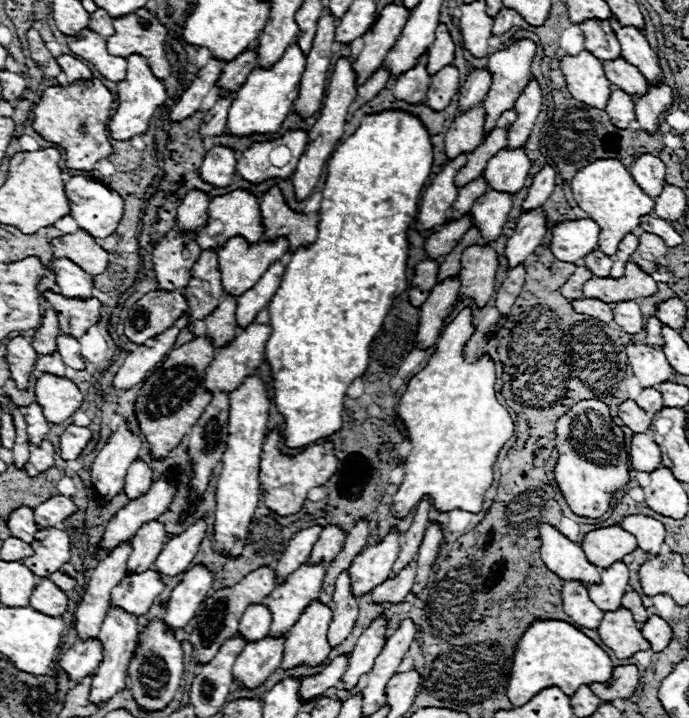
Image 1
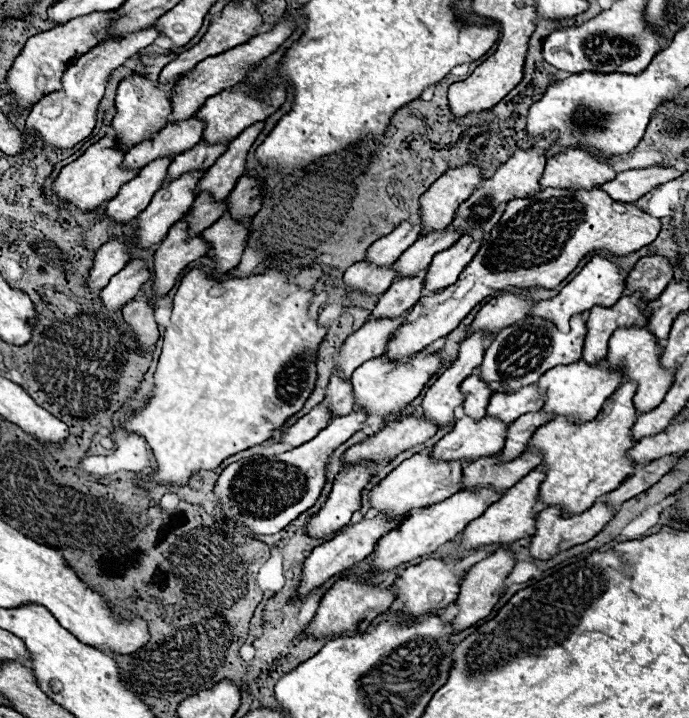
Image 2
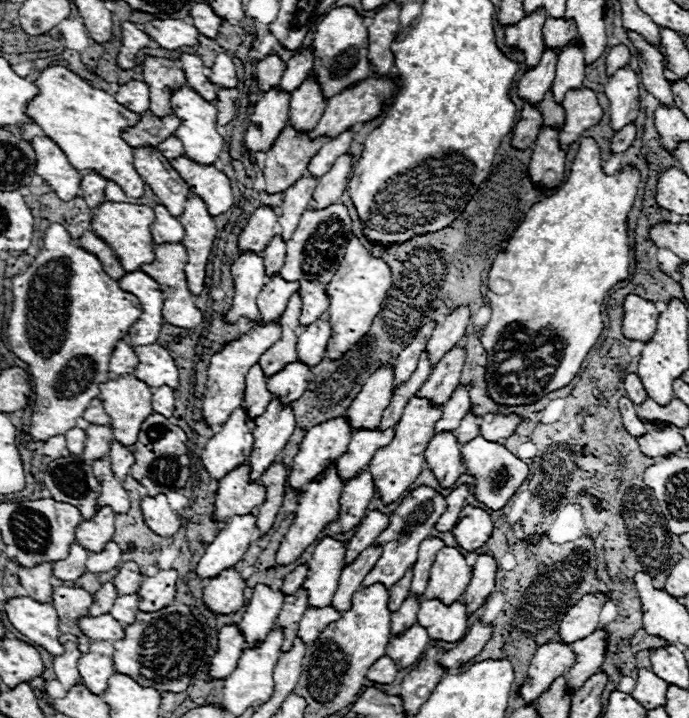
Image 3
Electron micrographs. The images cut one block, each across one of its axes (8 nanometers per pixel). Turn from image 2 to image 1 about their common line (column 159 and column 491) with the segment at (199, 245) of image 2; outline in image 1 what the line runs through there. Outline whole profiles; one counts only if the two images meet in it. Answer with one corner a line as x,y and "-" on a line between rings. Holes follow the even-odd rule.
486,244
470,246
462,252
462,270
458,272
460,294
458,300
472,298
476,308
486,306
494,294
494,280
498,270
498,254

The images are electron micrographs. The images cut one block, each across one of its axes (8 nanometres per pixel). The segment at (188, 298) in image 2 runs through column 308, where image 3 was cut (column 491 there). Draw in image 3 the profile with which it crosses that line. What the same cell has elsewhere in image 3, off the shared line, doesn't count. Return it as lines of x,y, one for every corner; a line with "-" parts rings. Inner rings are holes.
582,138
580,140
580,150
572,162
570,174
566,176
564,184
548,198
536,202
524,216
524,222
518,226
518,230
514,232
514,236
510,238
506,250
502,250
496,258
494,264
490,268
488,274
488,304
492,306
492,318
486,324
486,328
482,330
482,344
488,352
488,368
486,368
486,384
488,384
488,394
494,398
494,402
500,404
510,404
510,406
518,406
518,404
532,404
536,400
540,400
542,396
546,396
548,392
554,392
558,388
564,388
566,384
572,382
572,378
578,374
586,354
590,352
590,348
596,344
598,336
604,330
604,322
602,322
602,302
604,296
608,294
608,290
612,290
618,282
626,280
630,276
630,244
628,244
628,212
634,206
636,194
638,194
638,184
640,184
640,172
634,166
624,166
622,170
618,170
616,174
608,176
602,170
602,162
600,162
600,148
592,138

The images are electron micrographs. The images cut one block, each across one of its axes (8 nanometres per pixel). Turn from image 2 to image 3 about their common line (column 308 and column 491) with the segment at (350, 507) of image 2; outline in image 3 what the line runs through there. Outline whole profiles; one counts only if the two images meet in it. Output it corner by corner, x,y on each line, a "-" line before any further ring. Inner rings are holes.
466,504
458,524
452,528
452,534
456,536
458,544
464,550
472,552
488,542
488,538
492,536
492,530
494,530
494,522
490,514
484,512
482,508

